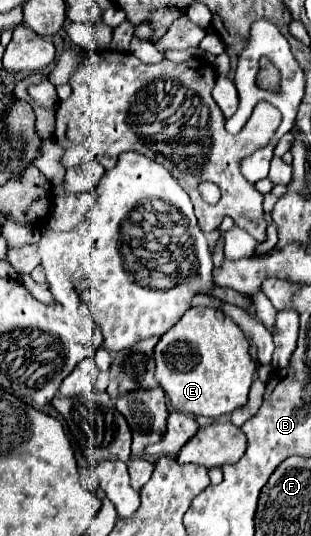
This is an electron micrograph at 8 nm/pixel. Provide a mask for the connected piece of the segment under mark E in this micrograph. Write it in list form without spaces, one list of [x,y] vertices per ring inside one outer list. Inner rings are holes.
[[[189,308],[181,320],[159,338],[153,358],[157,364],[155,380],[177,412],[219,418],[247,402],[255,374],[249,342],[243,330],[221,310]]]

